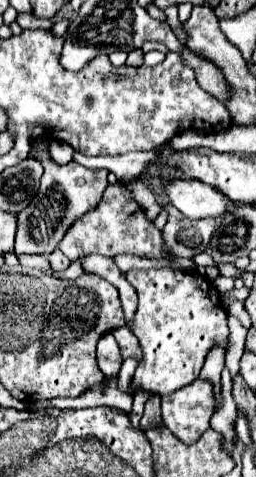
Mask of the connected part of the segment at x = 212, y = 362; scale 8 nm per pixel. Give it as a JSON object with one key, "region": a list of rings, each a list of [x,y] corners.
{"region":[[[215,345],[215,347],[209,351],[209,355],[207,355],[205,365],[203,365],[199,377],[201,377],[201,379],[209,379],[209,381],[215,385],[215,399],[217,399],[217,403],[221,401],[221,397],[219,397],[219,393],[221,393],[221,383],[219,383],[219,379],[221,379],[223,367],[225,367],[225,349],[223,349],[221,345]]]}

